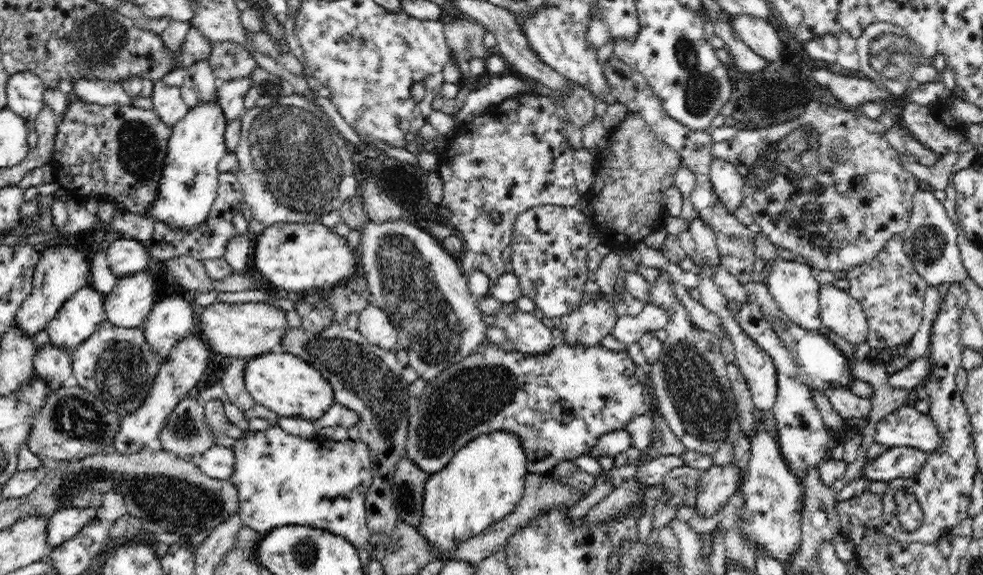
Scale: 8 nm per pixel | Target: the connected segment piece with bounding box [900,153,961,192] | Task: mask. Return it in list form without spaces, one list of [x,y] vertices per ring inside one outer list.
[[[911,153],[906,154],[906,156],[900,155],[900,159],[902,159],[902,165],[914,174],[922,186],[932,191],[943,190],[946,192],[946,188],[950,186],[948,181],[952,176],[952,168],[956,166],[960,155],[960,153],[941,155],[938,162],[930,168],[918,164]]]

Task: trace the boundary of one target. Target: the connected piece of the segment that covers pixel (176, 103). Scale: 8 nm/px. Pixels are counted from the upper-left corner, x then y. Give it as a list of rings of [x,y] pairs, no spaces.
[[[164,79],[152,81],[152,92],[149,94],[151,108],[162,119],[162,122],[173,127],[188,112],[181,97],[181,90],[168,86]]]

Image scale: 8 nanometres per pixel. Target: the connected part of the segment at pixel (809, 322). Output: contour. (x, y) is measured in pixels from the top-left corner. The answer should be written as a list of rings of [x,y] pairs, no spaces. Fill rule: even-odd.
[[[777,259],[768,264],[770,269],[768,278],[768,291],[774,297],[774,302],[780,308],[780,311],[792,323],[799,325],[808,331],[819,332],[822,327],[819,304],[820,284],[816,281],[816,271],[808,268],[806,264],[800,262],[788,262]]]

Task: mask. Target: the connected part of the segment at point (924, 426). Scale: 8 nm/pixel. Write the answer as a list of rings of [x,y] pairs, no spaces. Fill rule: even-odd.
[[[904,406],[900,412],[878,422],[875,442],[887,448],[910,446],[924,452],[936,452],[944,435],[930,415],[922,414],[912,406]]]

